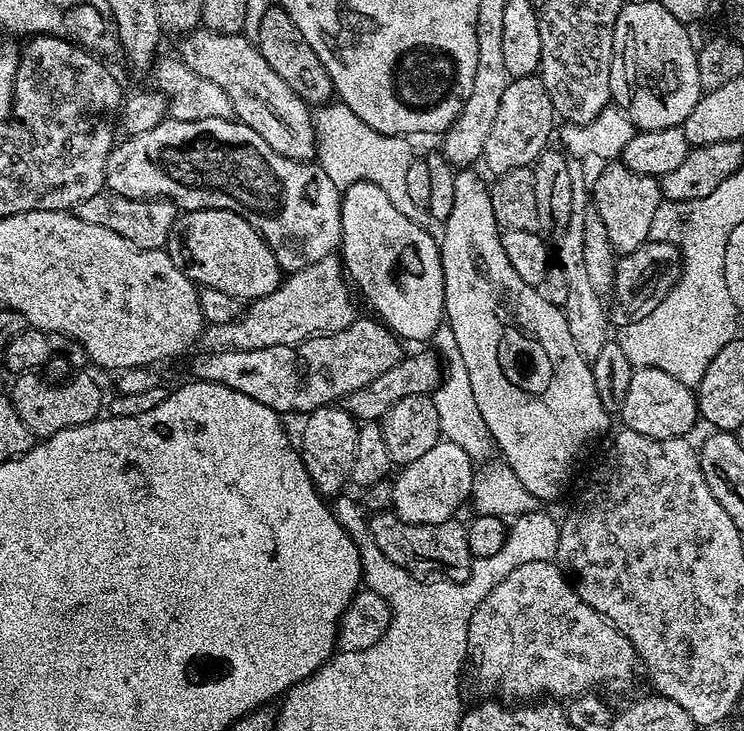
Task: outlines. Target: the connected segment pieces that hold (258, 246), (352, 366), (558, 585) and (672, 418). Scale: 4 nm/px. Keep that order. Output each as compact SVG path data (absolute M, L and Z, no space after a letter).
M203 208L177 215L166 251L174 266L183 270L193 284L222 290L222 294L230 294L241 302L261 300L266 294L274 294L282 279L278 258L274 258L258 230L254 230L246 218L230 210Z
M357 318L346 330L311 336L295 346L279 344L258 350L208 350L205 356L193 362L191 375L197 380L230 386L254 398L254 402L270 406L277 414L307 414L315 408L343 401L354 394L354 390L362 390L362 386L370 386L374 378L386 374L390 366L402 359L401 341L383 323L371 319Z
M551 560L526 562L526 566L518 566L518 570L506 574L506 578L482 598L468 619L466 676L472 679L480 698L501 696L496 698L504 702L532 702L548 697L564 702L600 690L596 688L603 684L628 680L635 668L638 668L638 657L631 642L590 605L582 602L568 577Z
M638 368L633 371L630 386L626 389L626 398L622 401L618 413L623 427L634 430L646 438L665 440L666 438L684 438L698 424L700 408L696 405L696 394L687 388L678 378L666 374L666 370L657 368Z

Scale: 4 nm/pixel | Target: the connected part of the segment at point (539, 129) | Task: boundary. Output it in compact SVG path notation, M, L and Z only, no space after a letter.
M539 75L509 79L506 91L502 93L502 102L498 105L498 114L494 117L494 126L490 126L490 134L486 137L482 164L492 171L493 177L501 176L506 170L518 170L535 164L544 149L549 147L551 140L548 139L554 136L552 123L557 123L557 120Z

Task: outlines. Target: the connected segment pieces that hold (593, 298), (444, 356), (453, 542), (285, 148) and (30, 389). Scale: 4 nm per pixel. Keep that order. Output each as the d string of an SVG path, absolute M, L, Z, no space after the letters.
M573 167L570 174L570 216L566 226L558 233L557 244L554 244L554 260L562 266L562 274L566 274L566 302L564 303L564 317L566 326L570 326L570 334L574 338L574 346L584 355L584 359L592 361L598 358L602 346L610 342L608 336L608 316L604 313L605 301L594 290L588 281L586 266L582 251L584 210L590 204L590 184L584 181L584 172Z
M441 326L434 337L434 348L442 361L440 384L431 393L434 410L438 410L438 426L443 439L454 442L454 446L462 446L473 462L487 461L488 455L494 452L492 435L482 422L482 410L478 410L478 402L474 402L474 389L470 386L470 373L466 371L466 362L462 362L462 353L458 351L458 342L454 342L454 334L446 326Z
M389 510L386 512L375 513L375 515L368 520L368 529L370 530L370 534L374 536L374 542L378 544L378 550L382 550L382 554L386 554L386 558L390 558L390 562L394 562L398 566L405 568L411 576L419 576L421 580L455 580L459 582L468 579L468 575L472 569L473 557L470 552L470 546L467 545L468 529L463 523L460 525L458 521L459 519L453 518L446 522L442 522L441 524L405 524L404 521L396 517L395 512Z
M203 26L189 32L180 44L179 59L202 78L210 78L230 97L235 119L250 126L270 150L278 150L287 160L311 161L316 154L316 125L313 111L305 104L262 58L259 48L249 37L241 34L218 34Z
M22 372L15 377L12 384L10 399L14 410L18 410L18 418L26 422L26 426L32 431L33 436L43 438L58 434L58 430L66 430L74 426L82 426L86 422L97 419L102 412L102 400L100 404L100 388L96 385L96 380L92 376L76 376L73 380L68 380L65 384L47 384L44 380L39 380L36 372Z

